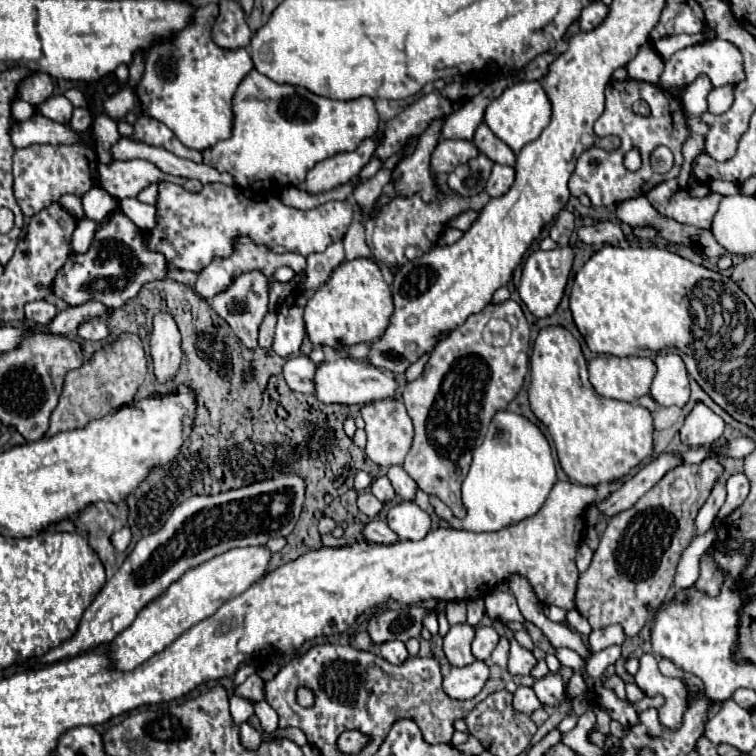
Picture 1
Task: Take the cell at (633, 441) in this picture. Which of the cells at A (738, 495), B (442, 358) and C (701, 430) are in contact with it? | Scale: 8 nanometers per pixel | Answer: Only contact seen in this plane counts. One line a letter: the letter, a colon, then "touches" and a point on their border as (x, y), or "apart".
A: apart
B: touches (529, 355)
C: apart

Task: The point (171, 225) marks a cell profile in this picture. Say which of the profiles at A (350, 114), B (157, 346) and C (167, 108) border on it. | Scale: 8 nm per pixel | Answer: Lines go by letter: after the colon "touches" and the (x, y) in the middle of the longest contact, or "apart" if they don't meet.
A: touches (251, 189)
B: apart
C: apart

